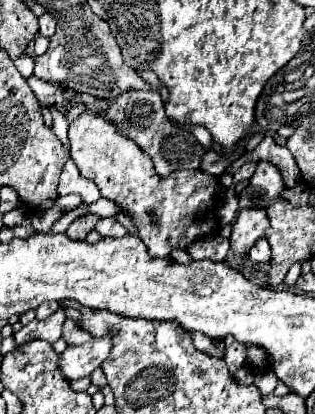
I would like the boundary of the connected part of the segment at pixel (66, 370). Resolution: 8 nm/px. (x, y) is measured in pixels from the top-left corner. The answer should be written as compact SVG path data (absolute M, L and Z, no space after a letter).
M113 334L93 338L91 342L81 346L67 346L67 350L61 354L59 360L63 376L67 380L89 376L109 356L111 348L113 348Z

